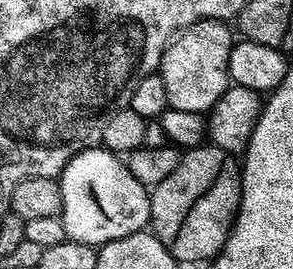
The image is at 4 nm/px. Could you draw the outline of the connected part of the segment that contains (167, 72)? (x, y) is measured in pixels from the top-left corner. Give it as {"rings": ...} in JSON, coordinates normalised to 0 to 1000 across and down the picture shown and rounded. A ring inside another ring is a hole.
{"rings":[[[679,74],[625,108],[560,182],[539,279],[567,320],[577,401],[706,420],[785,323],[778,234],[799,160],[782,93],[761,74]]]}

